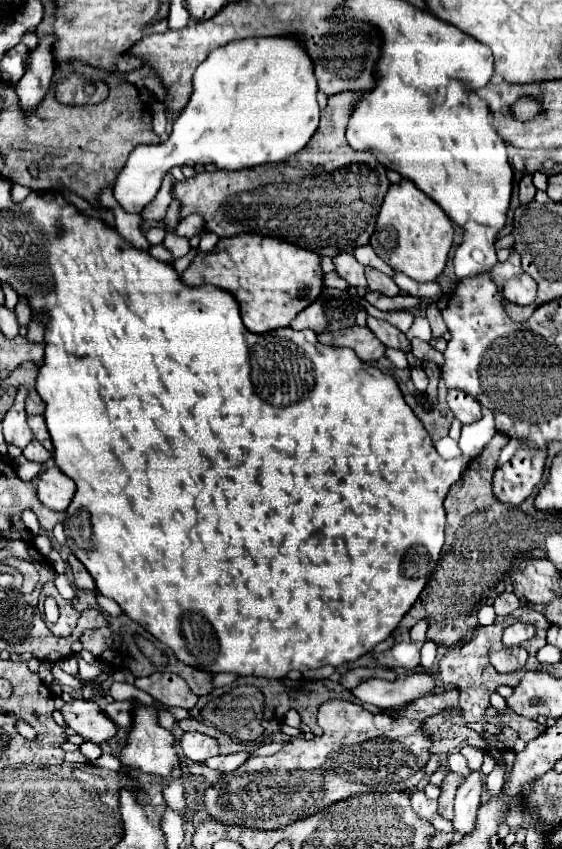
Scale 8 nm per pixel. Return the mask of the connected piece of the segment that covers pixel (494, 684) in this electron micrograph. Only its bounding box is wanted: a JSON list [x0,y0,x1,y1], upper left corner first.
[440,627,524,723]

